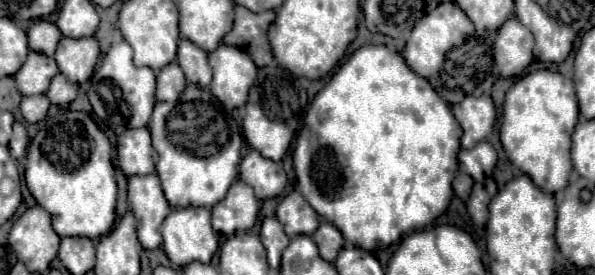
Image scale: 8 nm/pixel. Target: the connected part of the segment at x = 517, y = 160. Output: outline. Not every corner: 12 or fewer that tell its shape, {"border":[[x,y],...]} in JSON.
{"border":[[538,69],[506,93],[500,141],[558,193],[572,171],[574,81]]}

